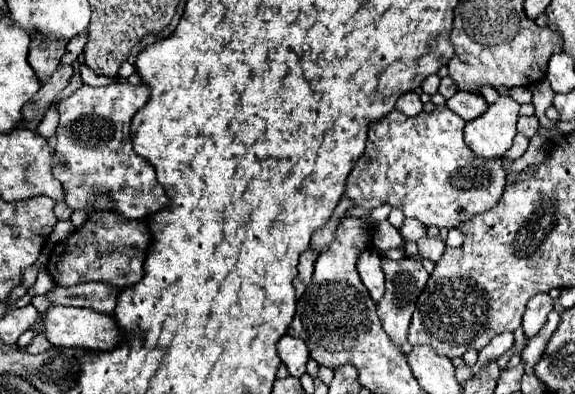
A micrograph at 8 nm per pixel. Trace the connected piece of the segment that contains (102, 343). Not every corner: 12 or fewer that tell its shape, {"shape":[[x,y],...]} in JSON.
{"shape":[[50,305],[38,331],[54,347],[110,351],[110,315]]}

